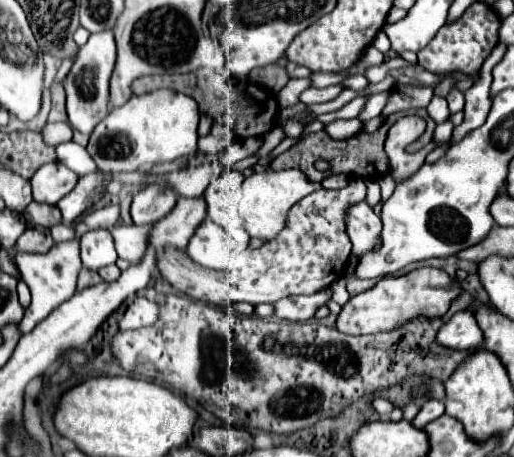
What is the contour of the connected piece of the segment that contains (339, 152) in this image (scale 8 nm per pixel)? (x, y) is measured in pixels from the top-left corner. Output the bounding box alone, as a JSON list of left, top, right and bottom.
[271,109,437,182]

